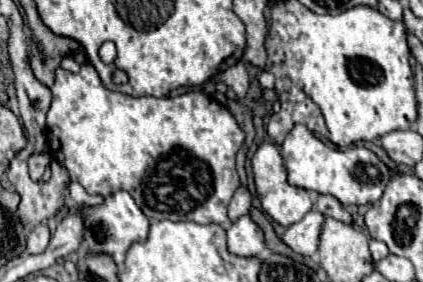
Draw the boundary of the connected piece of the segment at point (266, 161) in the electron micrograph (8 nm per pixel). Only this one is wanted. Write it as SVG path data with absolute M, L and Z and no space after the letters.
M264 142L264 144L256 150L256 154L254 154L254 158L252 158L252 170L254 170L256 192L258 192L258 196L260 196L262 208L264 208L264 212L268 212L278 224L290 226L290 224L302 220L302 216L304 216L306 212L310 212L310 208L312 208L310 192L304 190L304 188L298 188L298 186L288 184L284 158L282 158L280 150L276 148L276 144Z

